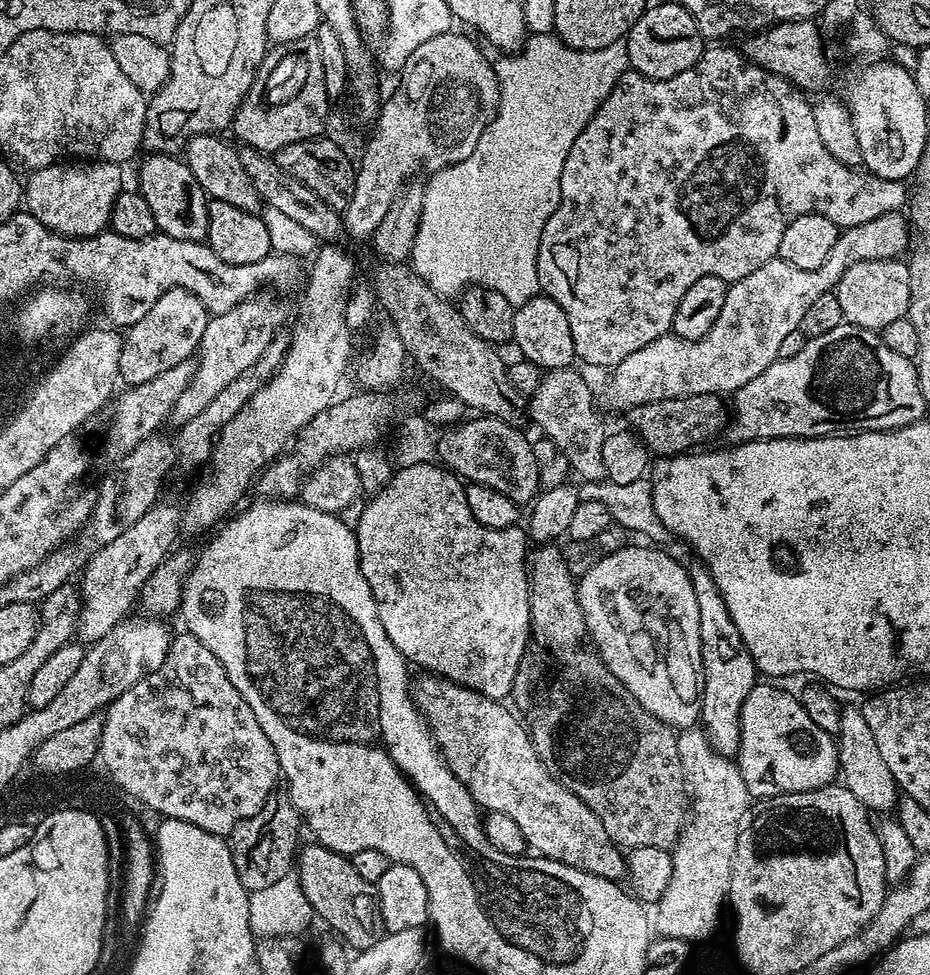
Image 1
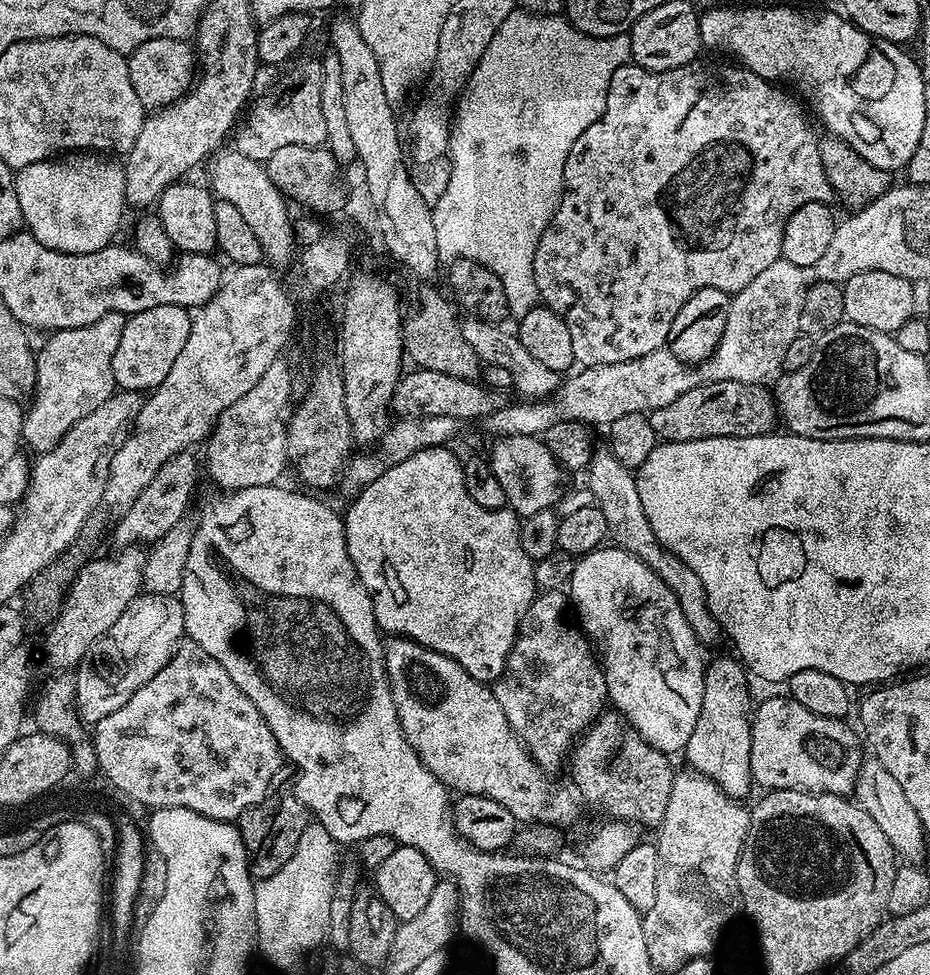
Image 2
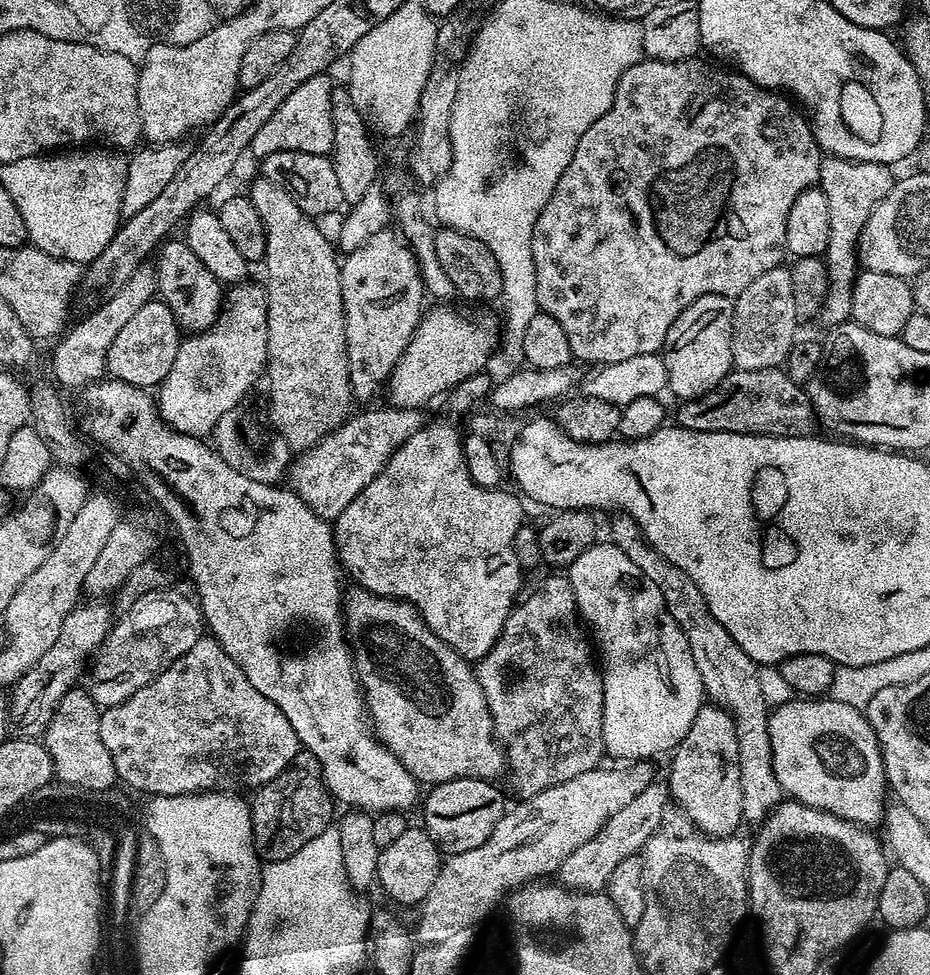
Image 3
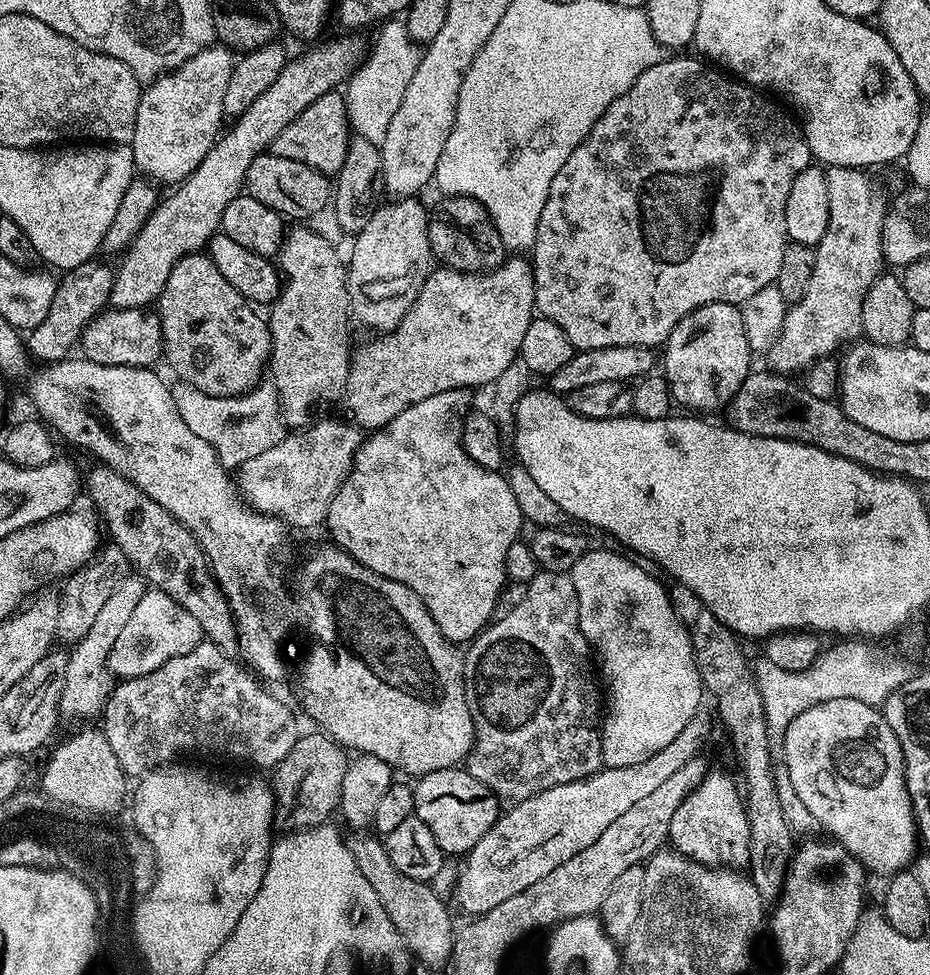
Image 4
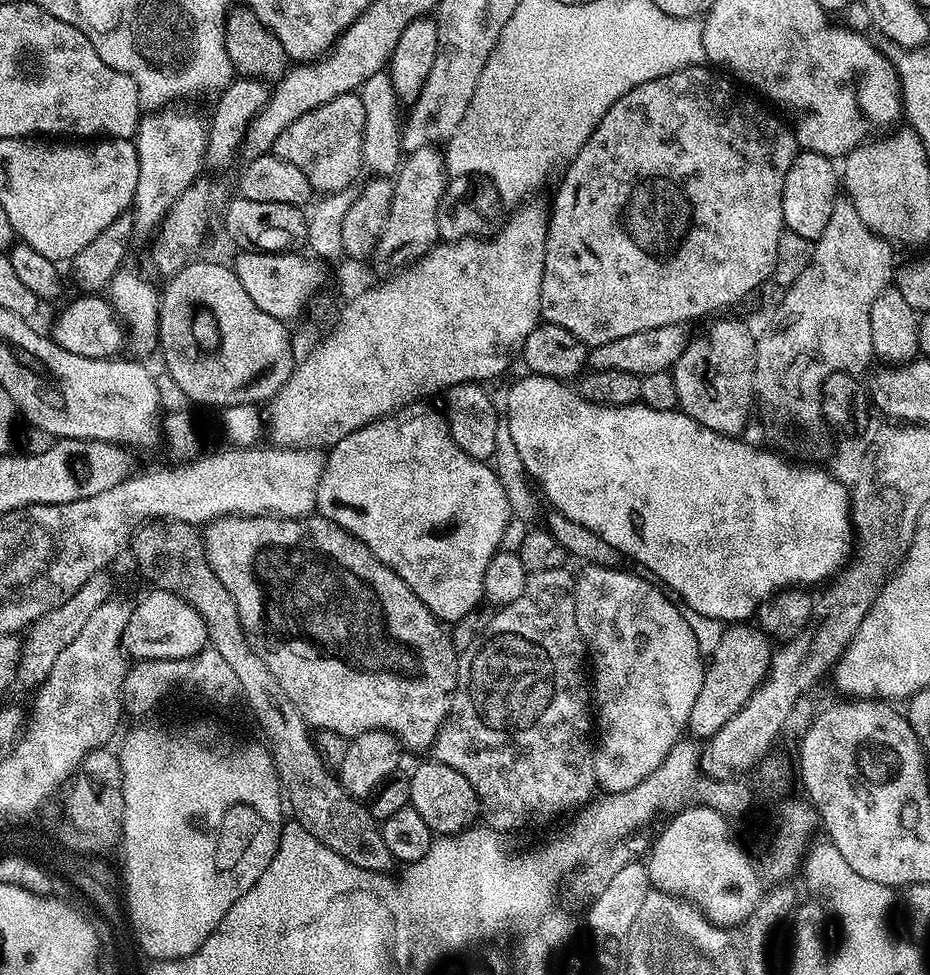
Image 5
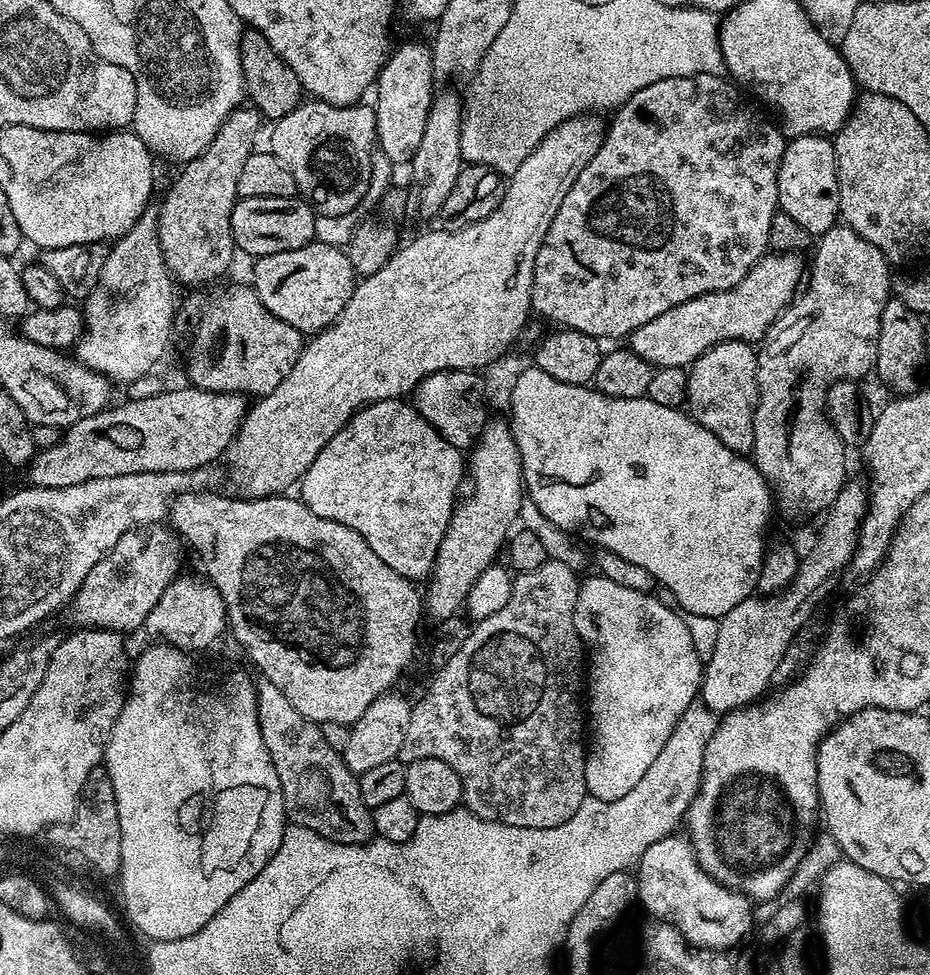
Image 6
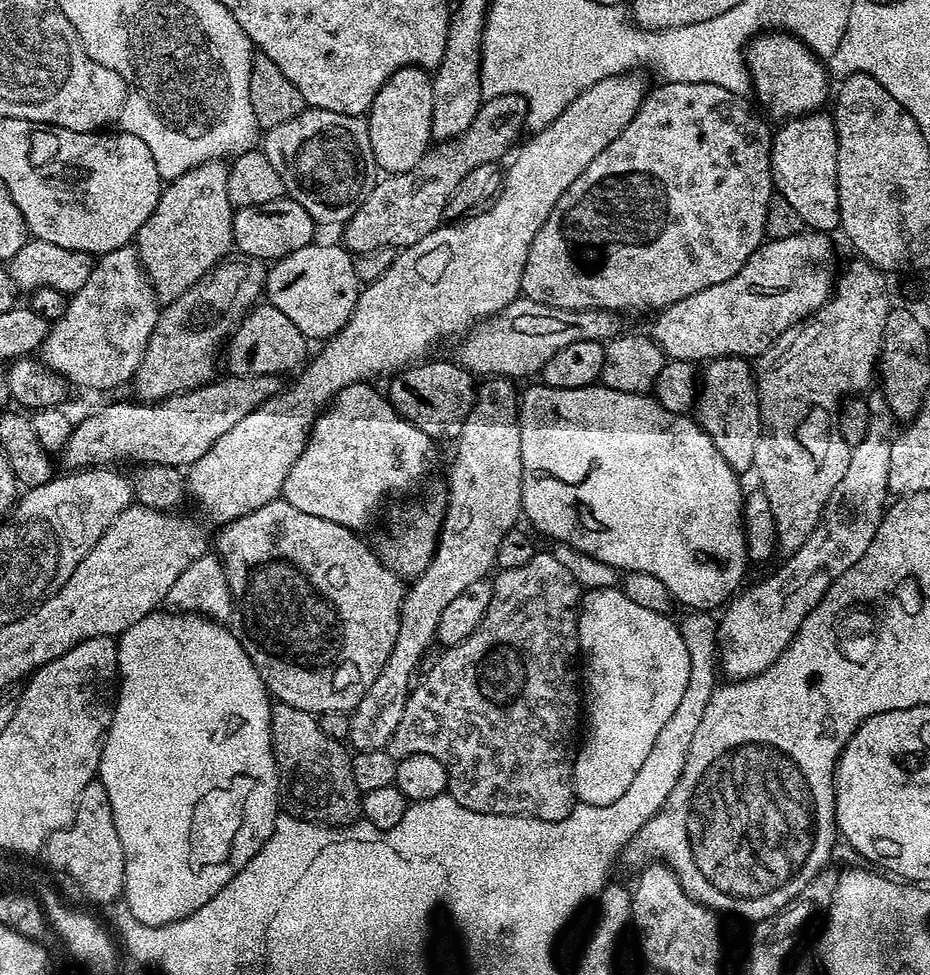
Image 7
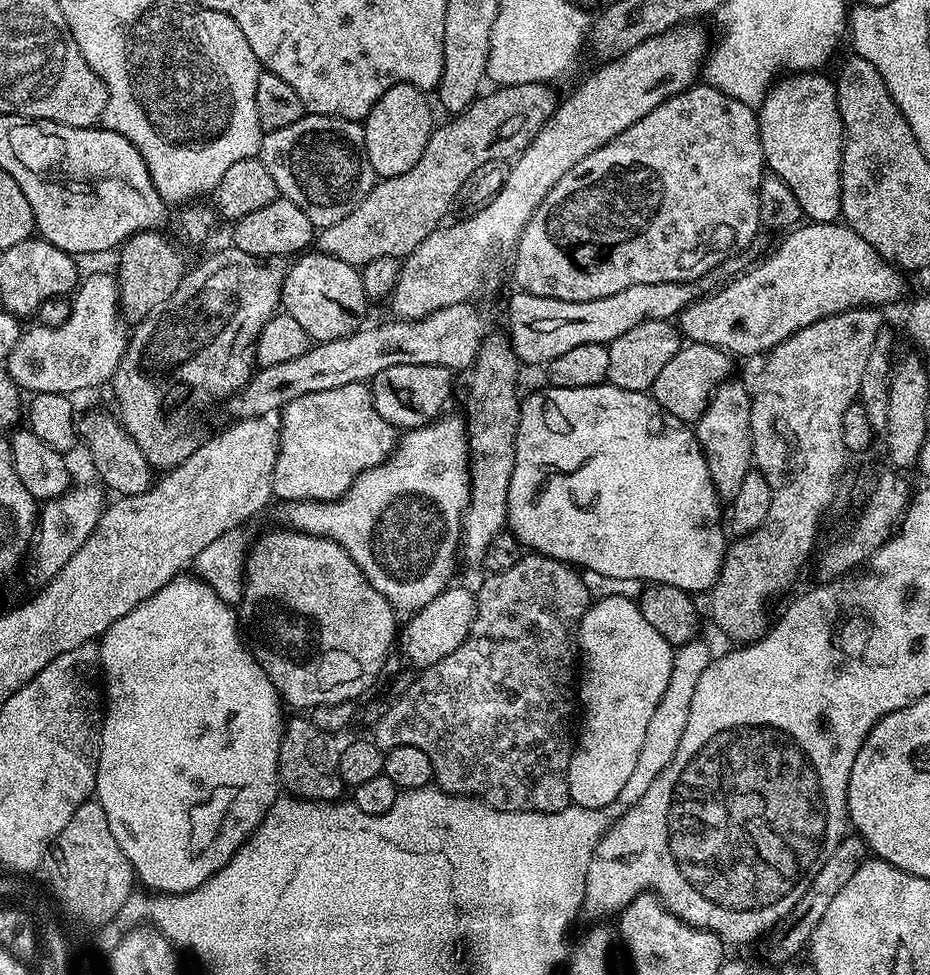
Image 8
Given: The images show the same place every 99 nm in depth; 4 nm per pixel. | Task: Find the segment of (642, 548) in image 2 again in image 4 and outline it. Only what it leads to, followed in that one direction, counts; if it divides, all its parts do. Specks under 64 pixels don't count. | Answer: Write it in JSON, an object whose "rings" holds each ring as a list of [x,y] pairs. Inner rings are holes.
{"rings":[[[673,583],[668,597],[674,614],[684,623],[684,629],[694,650],[694,662],[705,693],[716,699],[718,714],[732,737],[742,776],[744,778],[745,811],[748,813],[750,846],[748,847],[748,875],[765,902],[775,901],[783,892],[784,875],[796,848],[793,826],[787,824],[780,807],[774,778],[774,756],[768,744],[764,708],[753,671],[740,650],[739,639],[686,586]]]}

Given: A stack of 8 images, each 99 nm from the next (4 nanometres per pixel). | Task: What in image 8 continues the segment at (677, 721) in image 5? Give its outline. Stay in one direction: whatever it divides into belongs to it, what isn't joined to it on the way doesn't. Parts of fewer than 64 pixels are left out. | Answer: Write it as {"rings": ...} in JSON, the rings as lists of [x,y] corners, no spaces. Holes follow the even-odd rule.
{"rings":[[[602,596],[595,602],[589,603],[588,612],[580,620],[578,629],[578,652],[582,657],[582,683],[578,688],[578,704],[582,709],[582,724],[584,729],[579,729],[578,739],[575,741],[572,757],[568,763],[566,782],[570,786],[570,801],[578,808],[609,808],[614,801],[620,799],[626,782],[630,782],[630,774],[634,774],[634,766],[638,766],[638,754],[642,754],[642,742],[646,742],[646,730],[650,726],[650,718],[654,718],[654,712],[662,702],[662,694],[666,694],[666,686],[670,682],[672,673],[672,658],[674,648],[668,644],[653,626],[646,622],[640,612],[639,603],[636,600],[627,600],[621,596]]]}

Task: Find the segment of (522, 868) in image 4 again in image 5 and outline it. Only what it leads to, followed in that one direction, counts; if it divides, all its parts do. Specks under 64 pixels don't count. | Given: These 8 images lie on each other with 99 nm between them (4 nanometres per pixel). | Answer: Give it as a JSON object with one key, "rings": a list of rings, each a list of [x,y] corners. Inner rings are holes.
{"rings":[[[738,622],[725,629],[715,652],[707,661],[702,690],[698,690],[698,699],[690,709],[687,731],[697,741],[707,741],[709,737],[717,734],[746,704],[755,688],[761,685],[774,653],[770,643],[771,639],[763,629],[746,622]]]}

